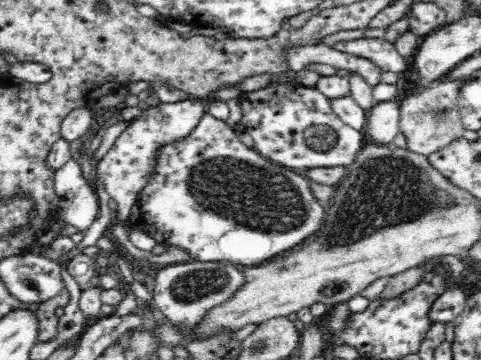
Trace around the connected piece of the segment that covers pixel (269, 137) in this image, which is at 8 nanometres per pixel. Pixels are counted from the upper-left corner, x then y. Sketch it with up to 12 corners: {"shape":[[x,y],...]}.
{"shape":[[316,87],[237,99],[262,157],[348,168],[365,146]]}

